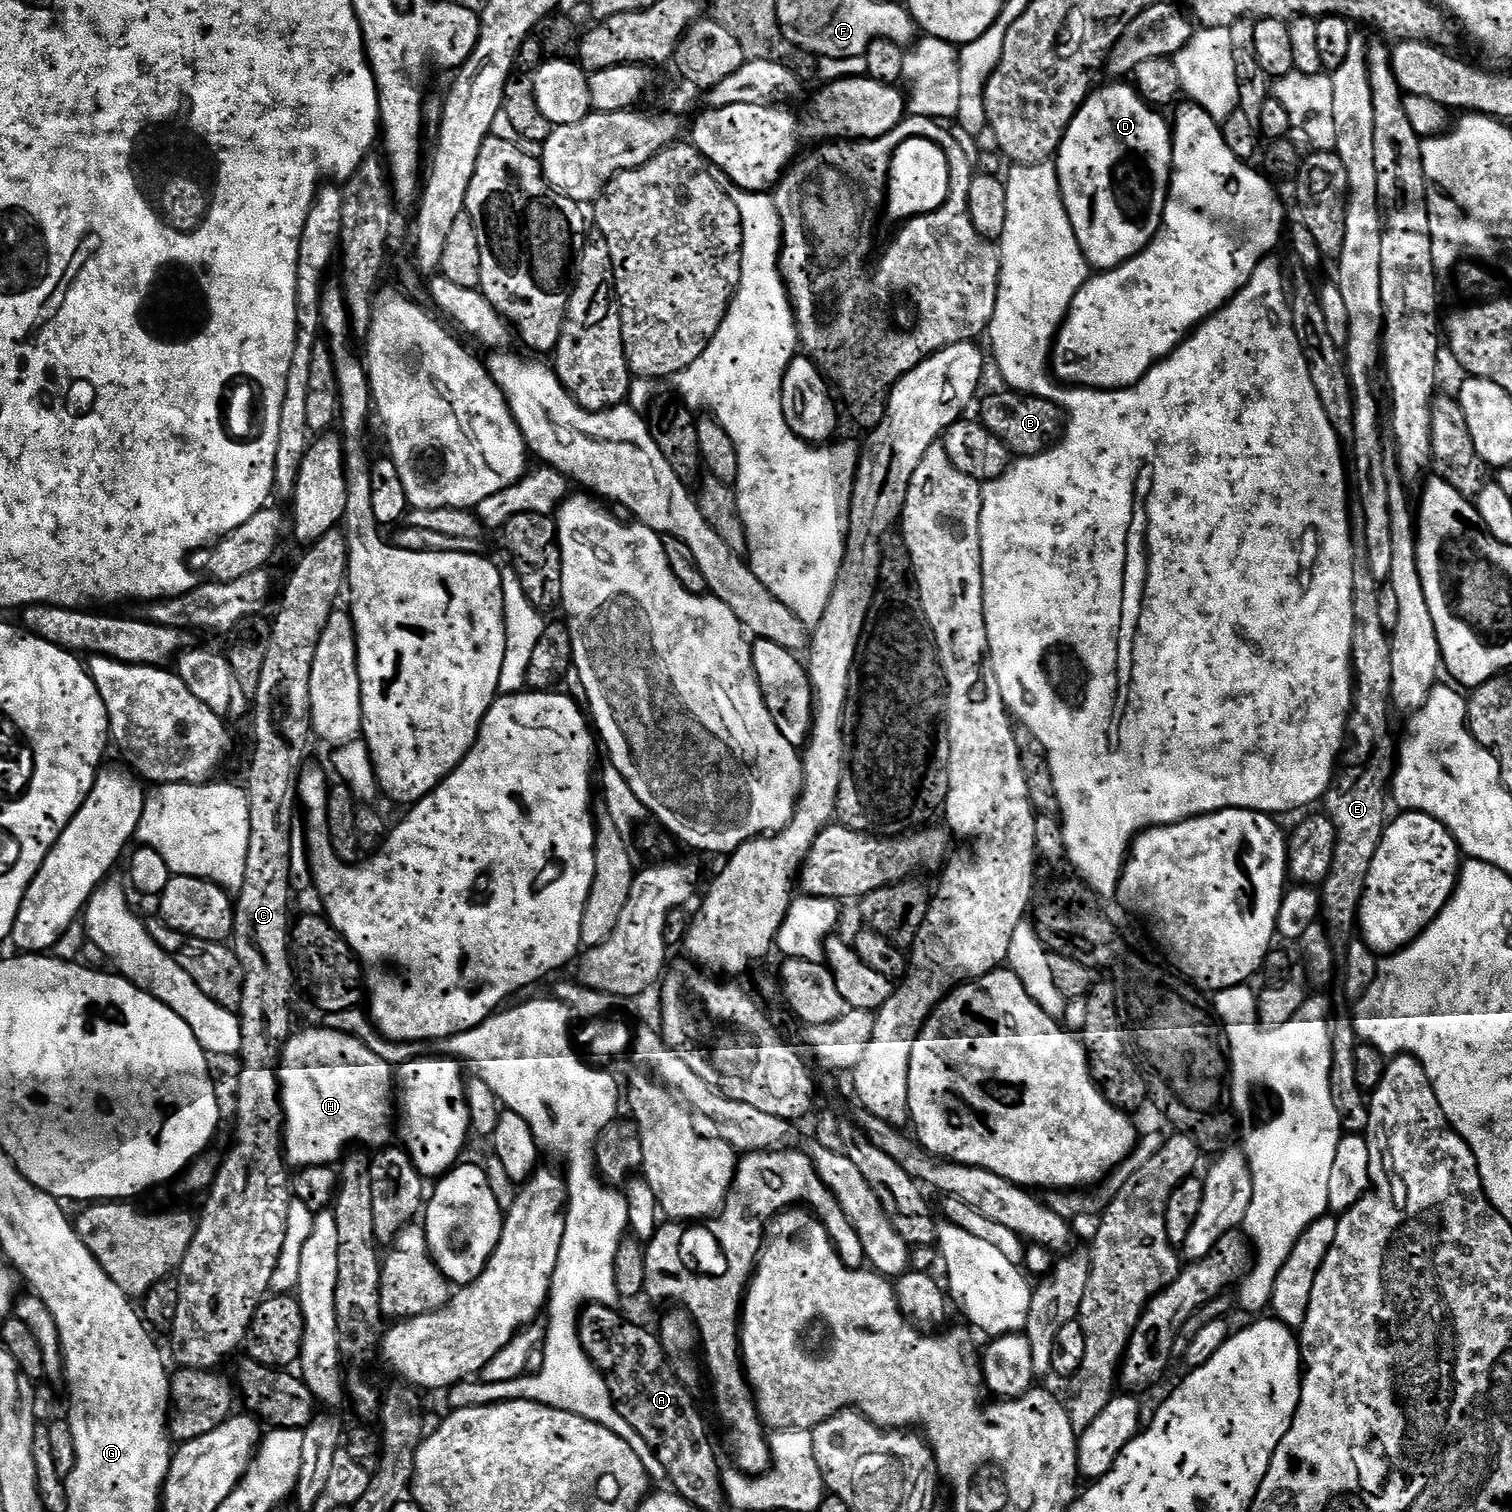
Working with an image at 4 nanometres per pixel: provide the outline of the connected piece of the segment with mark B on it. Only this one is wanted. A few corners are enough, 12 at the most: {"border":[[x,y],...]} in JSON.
{"border":[[1003,391],[978,413],[1017,457],[1038,455],[1061,435],[1052,400]]}

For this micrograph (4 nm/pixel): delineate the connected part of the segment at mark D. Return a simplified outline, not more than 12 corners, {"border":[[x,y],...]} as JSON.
{"border":[[1131,83],[1088,93],[1054,157],[1092,270],[1164,222],[1172,130]]}

